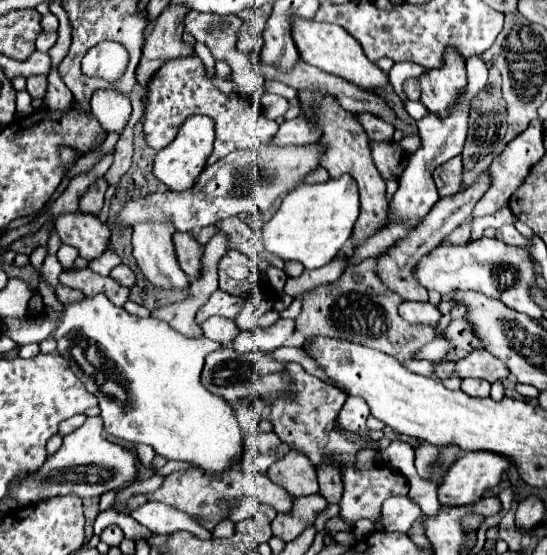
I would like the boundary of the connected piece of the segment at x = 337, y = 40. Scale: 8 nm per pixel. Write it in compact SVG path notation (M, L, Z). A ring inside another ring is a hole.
M298 18L294 22L294 42L300 52L300 58L328 74L340 76L350 84L356 84L362 90L376 90L388 84L388 74L382 72L374 62L370 62L360 44L338 24L326 24L326 22L314 22L314 20L302 20Z

